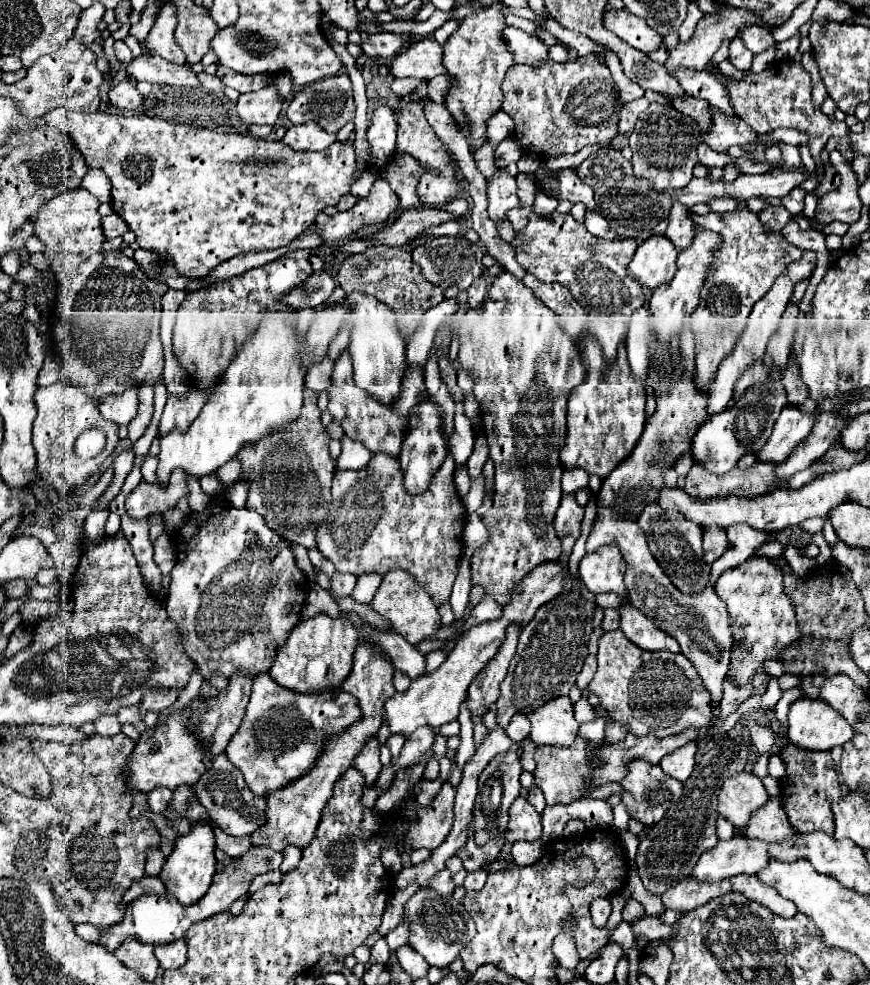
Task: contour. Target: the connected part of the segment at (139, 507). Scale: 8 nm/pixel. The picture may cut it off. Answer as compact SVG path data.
M178 468L173 471L167 488L140 481L140 485L126 497L126 511L132 519L146 519L156 512L173 509L181 498L188 495L185 473Z

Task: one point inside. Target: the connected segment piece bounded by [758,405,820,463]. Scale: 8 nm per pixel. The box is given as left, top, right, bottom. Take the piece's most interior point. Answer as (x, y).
(793, 425)

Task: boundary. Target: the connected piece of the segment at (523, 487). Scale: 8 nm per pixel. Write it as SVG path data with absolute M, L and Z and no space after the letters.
M508 271L494 277L480 309L468 309L458 337L458 359L474 375L474 397L480 403L490 459L496 465L492 509L482 517L490 537L488 545L470 559L472 585L482 585L492 599L506 605L508 591L518 587L536 565L554 561L562 553L552 519L562 497L560 451L566 439L566 401L570 389L584 381L586 369L578 341Z

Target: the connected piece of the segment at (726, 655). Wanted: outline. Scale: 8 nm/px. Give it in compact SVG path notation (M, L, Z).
M600 507L596 509L596 523L586 541L586 553L592 553L598 547L610 543L618 545L624 555L628 567L624 583L628 589L630 603L680 643L682 653L694 663L698 675L702 677L706 689L712 695L712 705L714 705L712 721L716 721L720 713L716 705L722 699L722 681L726 677L726 669L730 663L730 645L732 645L732 631L726 605L716 595L714 587L706 587L706 591L700 591L698 595L686 595L678 591L668 579L668 575L662 571L662 567L656 563L656 559L652 557L646 537L638 527L638 523L624 519L624 515L614 507L604 507L604 509Z

